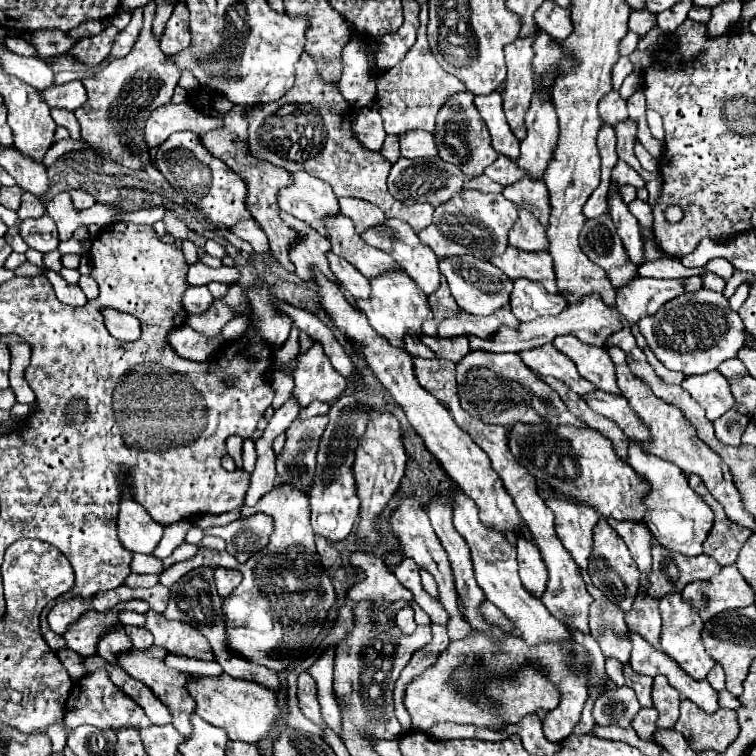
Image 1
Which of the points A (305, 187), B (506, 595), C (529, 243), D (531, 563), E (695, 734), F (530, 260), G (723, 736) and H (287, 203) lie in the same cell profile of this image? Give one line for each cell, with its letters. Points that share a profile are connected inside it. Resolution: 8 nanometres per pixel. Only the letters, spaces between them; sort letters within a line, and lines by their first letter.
A H
B
C
D
E G
F

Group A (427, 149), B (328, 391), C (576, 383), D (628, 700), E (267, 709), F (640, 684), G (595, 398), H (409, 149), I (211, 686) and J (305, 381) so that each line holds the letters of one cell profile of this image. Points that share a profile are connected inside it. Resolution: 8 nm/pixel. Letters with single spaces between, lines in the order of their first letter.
A H
B J
C
D
E I
F
G

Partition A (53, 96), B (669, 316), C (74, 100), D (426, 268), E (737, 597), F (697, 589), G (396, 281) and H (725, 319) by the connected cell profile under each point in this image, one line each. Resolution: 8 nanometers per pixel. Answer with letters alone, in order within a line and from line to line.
A C
B H
D
E F
G

